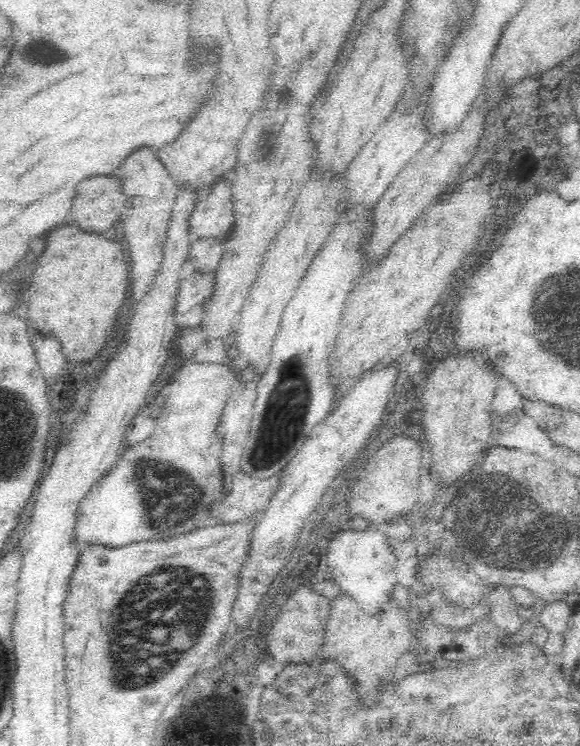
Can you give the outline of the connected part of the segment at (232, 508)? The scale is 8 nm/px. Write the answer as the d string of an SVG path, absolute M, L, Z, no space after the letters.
M280 468L276 474L267 478L256 477L243 470L238 471L233 478L232 490L226 493L226 504L216 506L213 517L223 516L222 522L236 521L266 509L278 492L278 486L284 482L284 475L285 468Z

